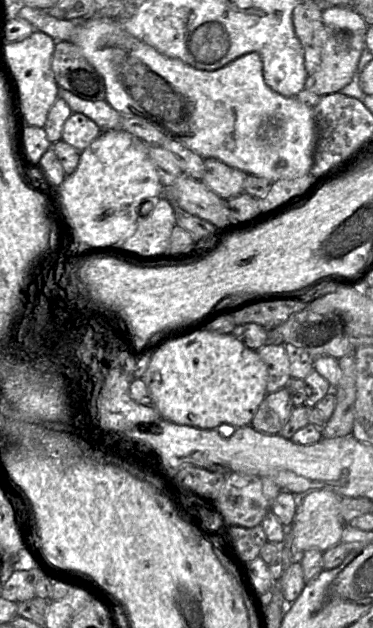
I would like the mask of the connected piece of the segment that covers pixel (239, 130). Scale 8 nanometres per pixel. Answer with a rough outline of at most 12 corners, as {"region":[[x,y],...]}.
{"region":[[117,19],[74,40],[105,100],[271,182],[309,174],[313,109],[247,53],[215,71]]}

